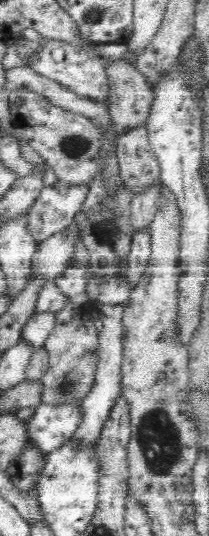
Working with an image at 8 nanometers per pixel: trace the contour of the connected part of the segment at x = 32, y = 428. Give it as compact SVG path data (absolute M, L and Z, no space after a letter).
M40 404L25 424L25 436L48 456L71 440L80 421L80 405Z

